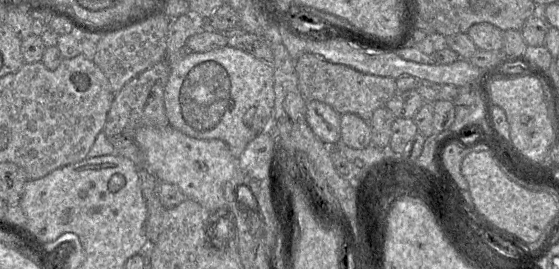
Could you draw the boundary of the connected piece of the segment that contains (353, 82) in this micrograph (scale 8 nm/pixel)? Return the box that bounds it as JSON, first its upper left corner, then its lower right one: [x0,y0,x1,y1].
[295,53,397,121]

